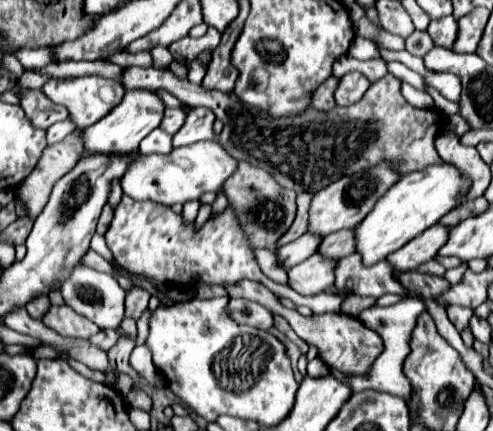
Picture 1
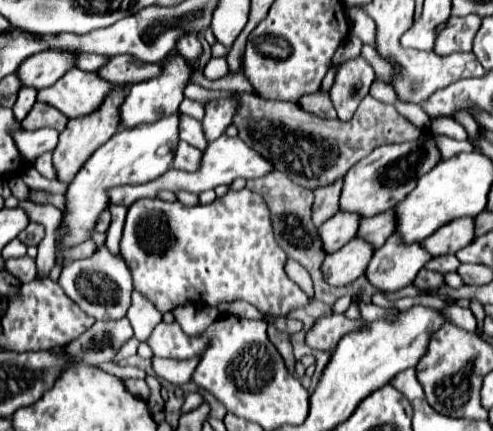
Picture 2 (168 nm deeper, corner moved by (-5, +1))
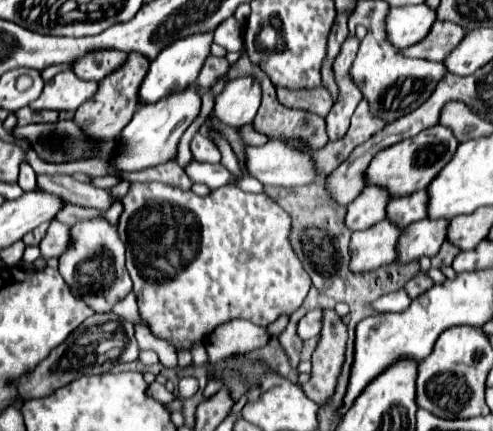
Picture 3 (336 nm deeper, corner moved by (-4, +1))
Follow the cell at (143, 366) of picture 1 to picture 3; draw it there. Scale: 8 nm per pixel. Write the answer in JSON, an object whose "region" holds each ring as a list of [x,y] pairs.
{"region":[[[128,293],[118,305],[114,305],[112,311],[114,311],[116,315],[132,321],[132,323],[142,323],[142,319],[140,319],[140,315],[138,315],[138,305],[136,305],[134,293]]]}

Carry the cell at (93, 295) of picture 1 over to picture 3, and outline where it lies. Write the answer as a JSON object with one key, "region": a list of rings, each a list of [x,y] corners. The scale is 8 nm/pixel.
{"region":[[[102,215],[78,221],[72,227],[72,245],[68,245],[68,253],[60,255],[58,269],[64,281],[72,285],[72,293],[84,299],[96,313],[110,313],[110,309],[132,291],[132,281],[124,267],[124,243],[118,237],[116,225],[108,223]]]}

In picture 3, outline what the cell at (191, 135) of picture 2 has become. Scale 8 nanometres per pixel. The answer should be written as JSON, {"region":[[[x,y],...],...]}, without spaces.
{"region":[[[200,133],[194,135],[194,139],[190,143],[190,151],[192,151],[194,159],[198,159],[198,161],[220,163],[220,151],[218,151],[218,147],[210,139],[202,137]]]}

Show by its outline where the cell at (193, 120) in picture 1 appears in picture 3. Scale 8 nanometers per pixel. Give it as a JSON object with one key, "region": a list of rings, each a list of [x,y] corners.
{"region":[[[240,77],[226,83],[222,93],[216,97],[214,113],[216,117],[232,127],[242,127],[252,123],[260,107],[262,87],[254,77]]]}

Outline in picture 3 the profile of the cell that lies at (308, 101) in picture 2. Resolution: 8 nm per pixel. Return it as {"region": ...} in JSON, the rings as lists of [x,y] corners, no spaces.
{"region":[[[245,47],[242,49],[242,57],[238,59],[238,63],[230,67],[228,79],[236,79],[236,77],[242,77],[242,75],[252,75],[252,77],[256,77],[256,79],[262,83],[262,105],[260,105],[260,109],[258,109],[258,115],[256,115],[254,123],[252,123],[258,133],[266,135],[266,137],[272,139],[272,141],[298,141],[298,139],[302,139],[304,143],[308,143],[308,147],[310,147],[312,151],[316,151],[316,149],[320,149],[320,147],[324,147],[324,145],[328,143],[326,121],[324,121],[322,117],[314,115],[314,113],[296,111],[296,109],[286,109],[284,105],[280,105],[280,103],[276,101],[276,93],[274,93],[274,89],[270,87],[270,81],[268,81],[266,73],[260,71],[254,63],[248,61]]]}

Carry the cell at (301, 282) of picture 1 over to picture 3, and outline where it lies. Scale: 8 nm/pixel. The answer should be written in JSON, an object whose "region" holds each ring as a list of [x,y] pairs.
{"region":[[[388,219],[366,231],[356,231],[350,241],[350,269],[360,273],[392,263],[396,259],[396,241],[400,233],[402,229]]]}

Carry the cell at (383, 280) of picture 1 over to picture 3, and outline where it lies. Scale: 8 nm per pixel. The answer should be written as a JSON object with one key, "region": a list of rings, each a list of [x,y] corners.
{"region":[[[422,219],[408,225],[398,243],[398,261],[408,263],[424,255],[426,257],[436,255],[440,245],[446,241],[448,221],[450,219],[444,219],[444,221]]]}

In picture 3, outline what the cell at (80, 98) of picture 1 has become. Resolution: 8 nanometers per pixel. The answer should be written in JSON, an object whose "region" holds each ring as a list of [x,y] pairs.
{"region":[[[62,71],[44,85],[42,95],[36,101],[32,101],[30,109],[76,111],[84,101],[88,101],[96,93],[96,89],[98,89],[96,81],[82,81],[72,71]]]}

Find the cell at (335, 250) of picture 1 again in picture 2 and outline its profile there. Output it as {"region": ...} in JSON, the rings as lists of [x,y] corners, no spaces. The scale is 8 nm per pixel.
{"region":[[[385,211],[385,213],[379,213],[375,217],[361,219],[361,225],[357,229],[357,237],[361,237],[363,241],[369,241],[377,249],[387,241],[387,237],[393,231],[395,231],[393,211]]]}

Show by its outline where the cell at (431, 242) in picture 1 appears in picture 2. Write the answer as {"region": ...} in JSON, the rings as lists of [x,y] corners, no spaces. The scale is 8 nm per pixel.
{"region":[[[461,217],[437,229],[433,237],[427,237],[425,241],[421,241],[421,247],[425,247],[425,251],[429,251],[435,257],[435,255],[455,253],[463,249],[465,245],[471,243],[473,237],[475,237],[473,217]]]}

